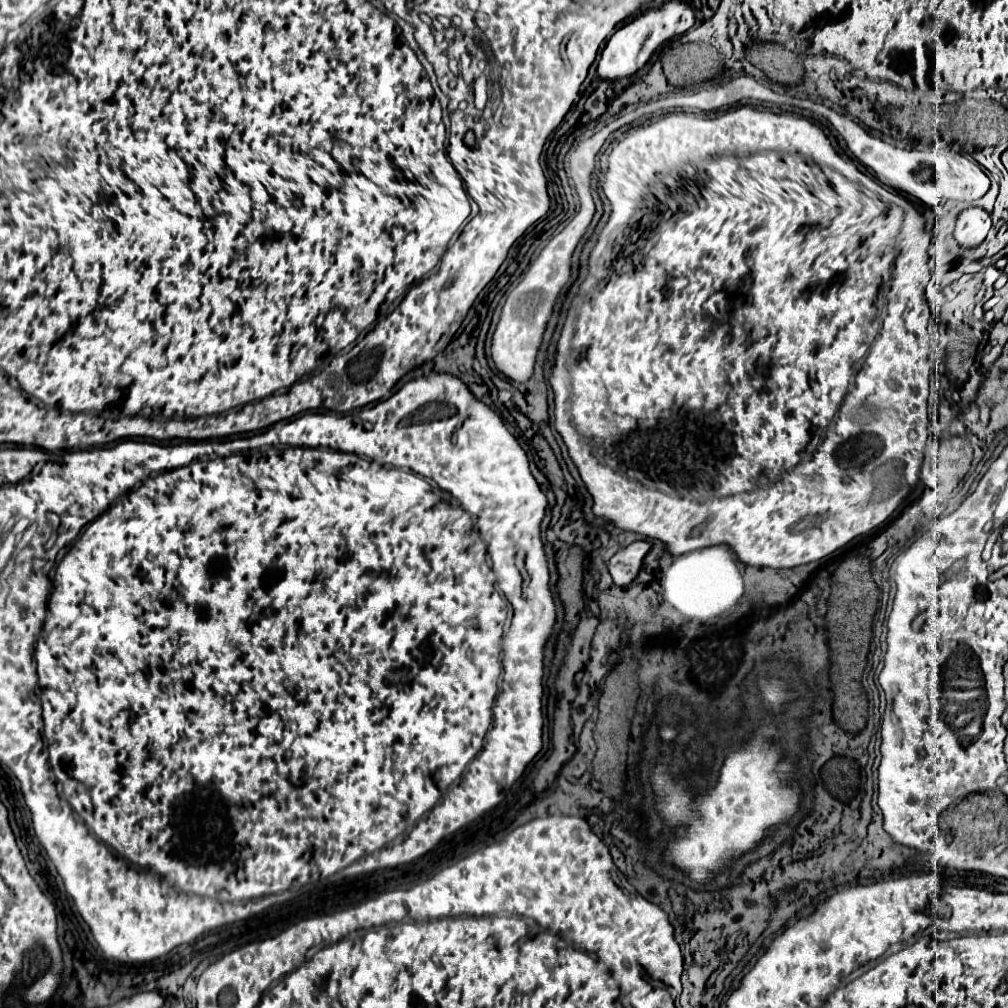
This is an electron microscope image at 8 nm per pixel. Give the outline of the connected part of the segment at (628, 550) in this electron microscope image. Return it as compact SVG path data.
M632 542L630 546L618 550L610 560L608 560L608 572L612 576L612 582L616 586L626 586L630 584L642 566L644 556L648 554L650 544L648 542Z

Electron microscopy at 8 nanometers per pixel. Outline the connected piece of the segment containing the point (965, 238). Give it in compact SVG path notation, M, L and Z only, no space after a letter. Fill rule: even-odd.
M970 206L960 212L958 222L956 222L956 230L954 230L954 238L960 246L974 248L986 238L990 228L992 228L990 214L984 208Z

